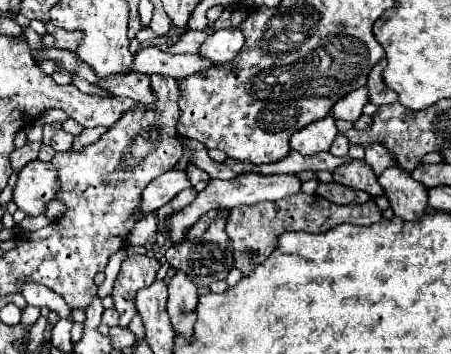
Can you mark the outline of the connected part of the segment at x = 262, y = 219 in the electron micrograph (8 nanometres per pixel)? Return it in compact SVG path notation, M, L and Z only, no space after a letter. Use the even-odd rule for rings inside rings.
M297 193L289 199L281 201L269 201L269 203L257 203L257 205L241 205L233 207L229 221L227 221L227 235L233 243L233 257L235 267L241 269L245 275L253 273L257 265L265 263L265 259L275 251L279 235L287 231L307 231L307 233L323 233L329 231L335 225L341 223L353 223L353 225L371 225L383 219L383 211L369 199L363 207L363 215L353 215L353 205L333 205L319 195L305 195Z

